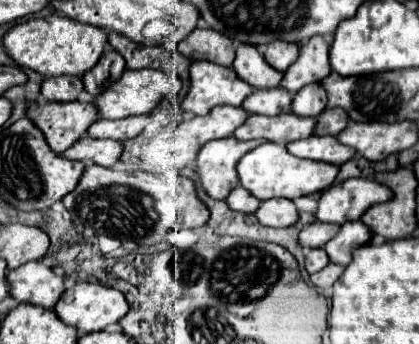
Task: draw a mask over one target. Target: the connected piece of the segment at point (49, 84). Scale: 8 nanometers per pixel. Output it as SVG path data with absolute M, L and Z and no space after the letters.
M68 76L46 78L42 82L42 96L50 102L74 102L82 90L84 90L84 84L76 76L72 76L72 78L68 78Z

